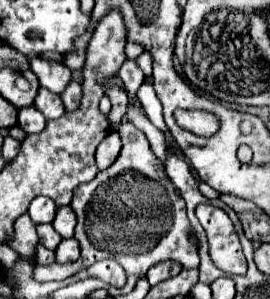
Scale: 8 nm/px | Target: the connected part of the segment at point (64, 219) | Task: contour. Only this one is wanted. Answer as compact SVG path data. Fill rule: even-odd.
M61 206L61 208L57 210L55 220L53 220L55 230L57 230L63 238L71 238L73 232L75 232L75 224L77 224L77 220L75 220L73 208L71 208L71 206Z

